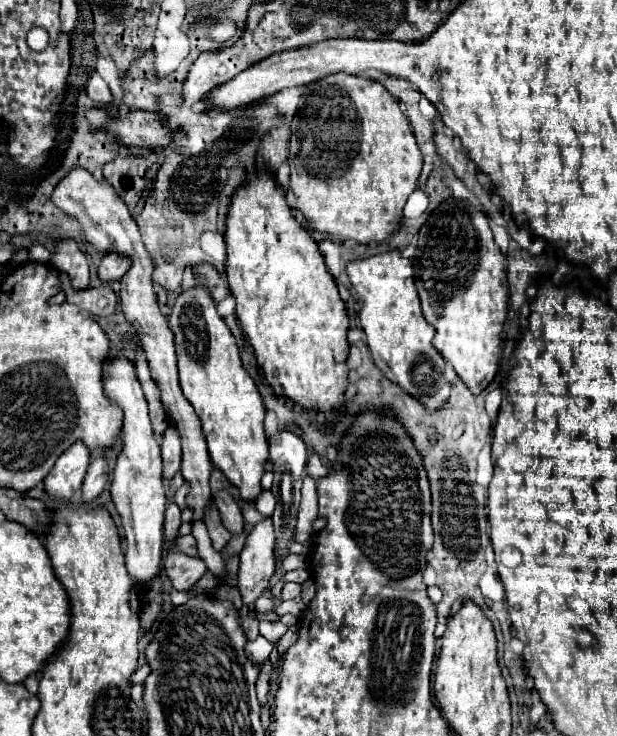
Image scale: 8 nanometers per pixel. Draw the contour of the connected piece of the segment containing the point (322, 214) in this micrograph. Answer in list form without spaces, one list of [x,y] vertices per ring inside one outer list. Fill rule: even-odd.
[[[337,73],[337,75],[329,75],[323,77],[311,85],[307,85],[305,93],[301,95],[301,103],[297,109],[295,119],[291,121],[291,141],[289,141],[289,167],[291,167],[291,191],[297,197],[295,209],[299,209],[307,221],[313,221],[315,231],[319,235],[333,235],[339,237],[341,241],[353,239],[357,243],[369,243],[369,241],[385,241],[391,233],[393,233],[393,223],[397,223],[401,219],[403,207],[407,197],[417,189],[417,177],[421,173],[421,151],[415,143],[415,135],[411,131],[411,123],[407,121],[407,117],[401,113],[397,99],[379,83],[373,81],[369,77],[357,77],[357,75],[345,75],[345,73]]]

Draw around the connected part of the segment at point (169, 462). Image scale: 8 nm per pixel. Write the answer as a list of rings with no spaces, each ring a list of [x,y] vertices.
[[[169,427],[163,433],[161,441],[161,457],[163,457],[163,479],[171,481],[175,473],[181,469],[181,437],[175,427]]]

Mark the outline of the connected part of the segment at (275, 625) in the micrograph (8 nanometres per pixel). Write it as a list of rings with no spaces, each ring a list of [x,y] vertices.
[[[257,617],[257,623],[259,623],[259,633],[267,637],[271,643],[277,643],[281,635],[287,631],[287,627],[281,621],[267,621],[267,619]]]

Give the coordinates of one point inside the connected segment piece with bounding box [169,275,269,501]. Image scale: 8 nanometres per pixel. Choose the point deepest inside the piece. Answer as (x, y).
(213, 379)

